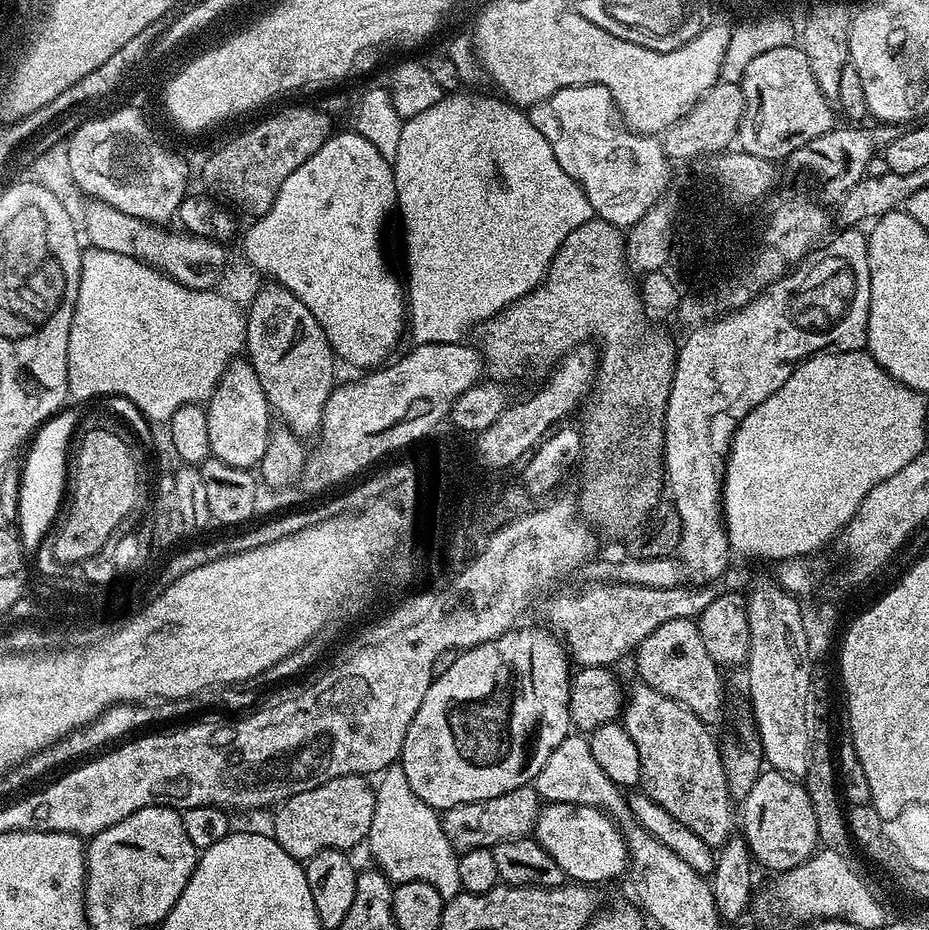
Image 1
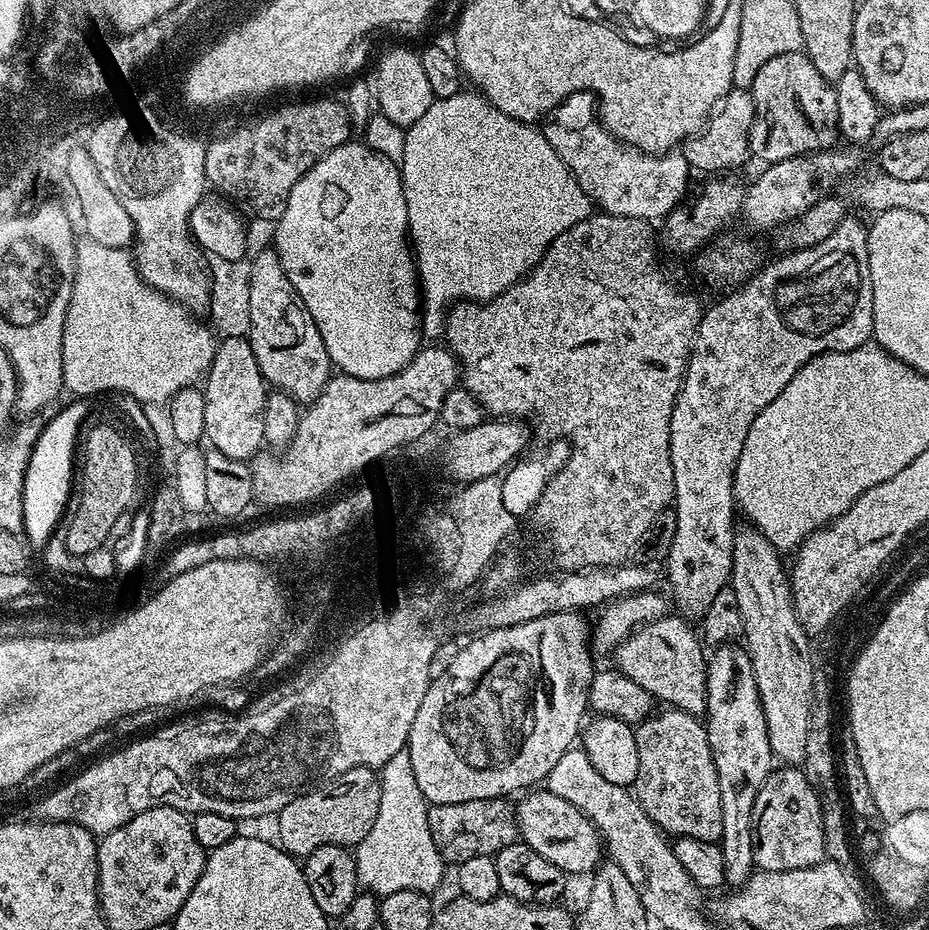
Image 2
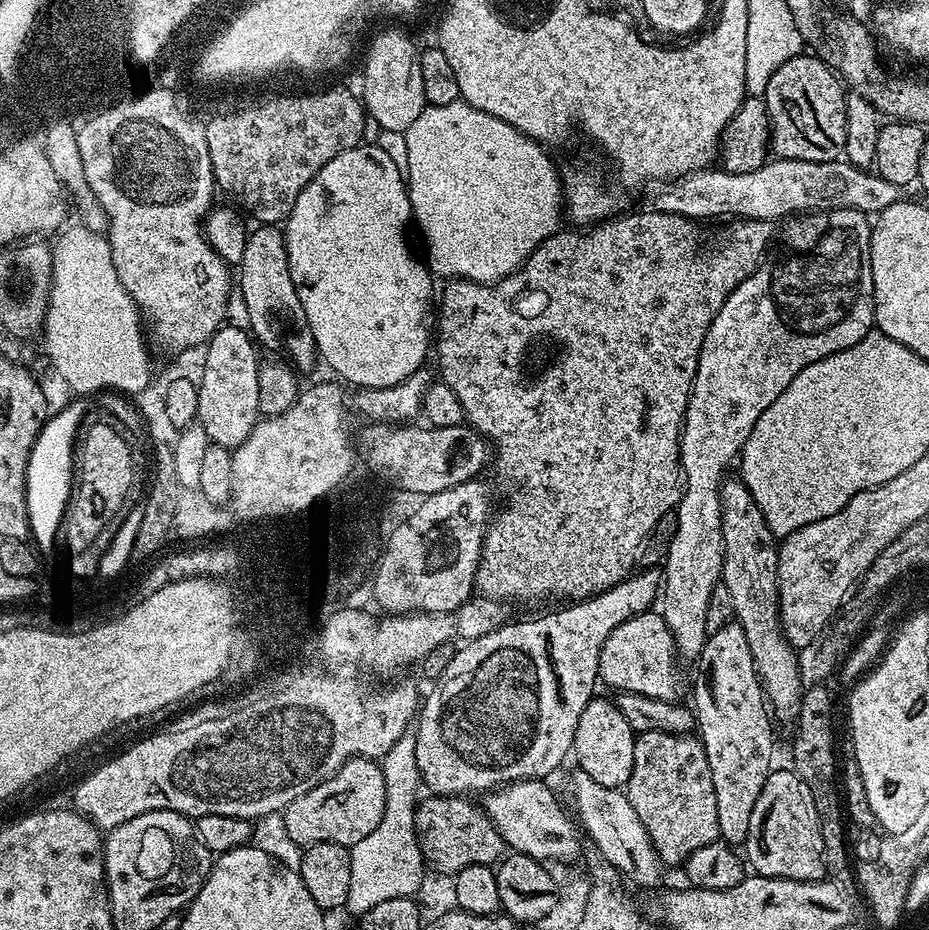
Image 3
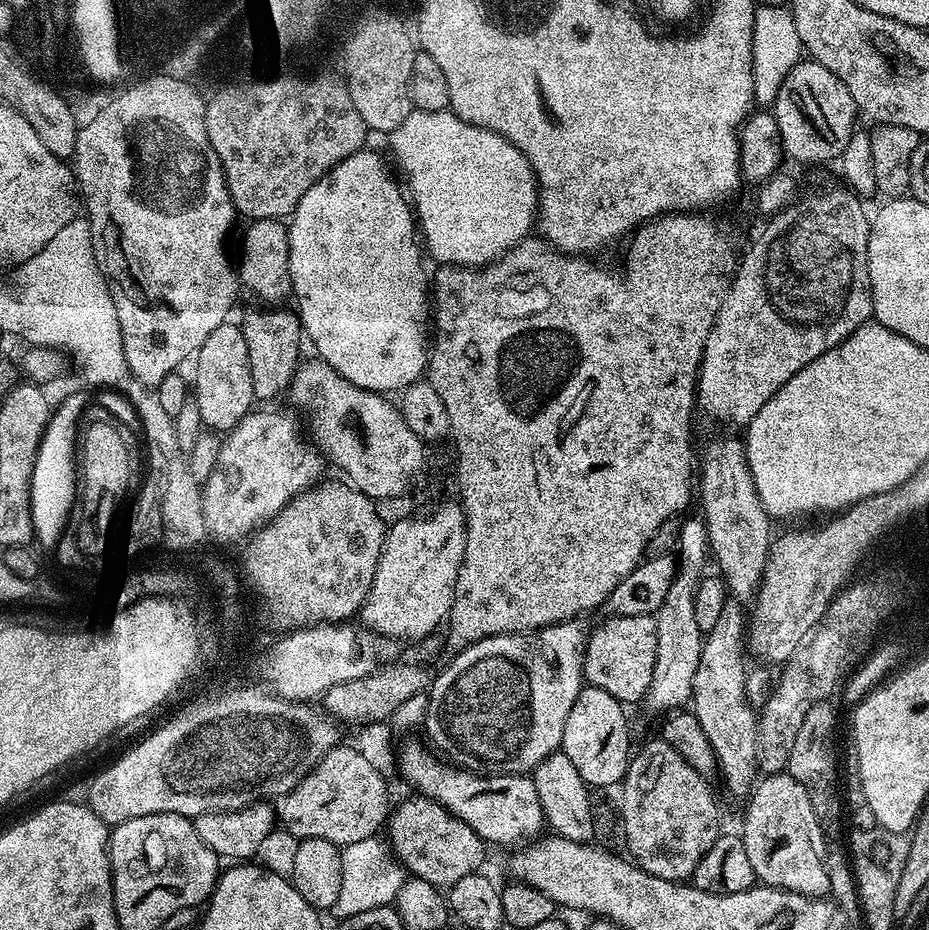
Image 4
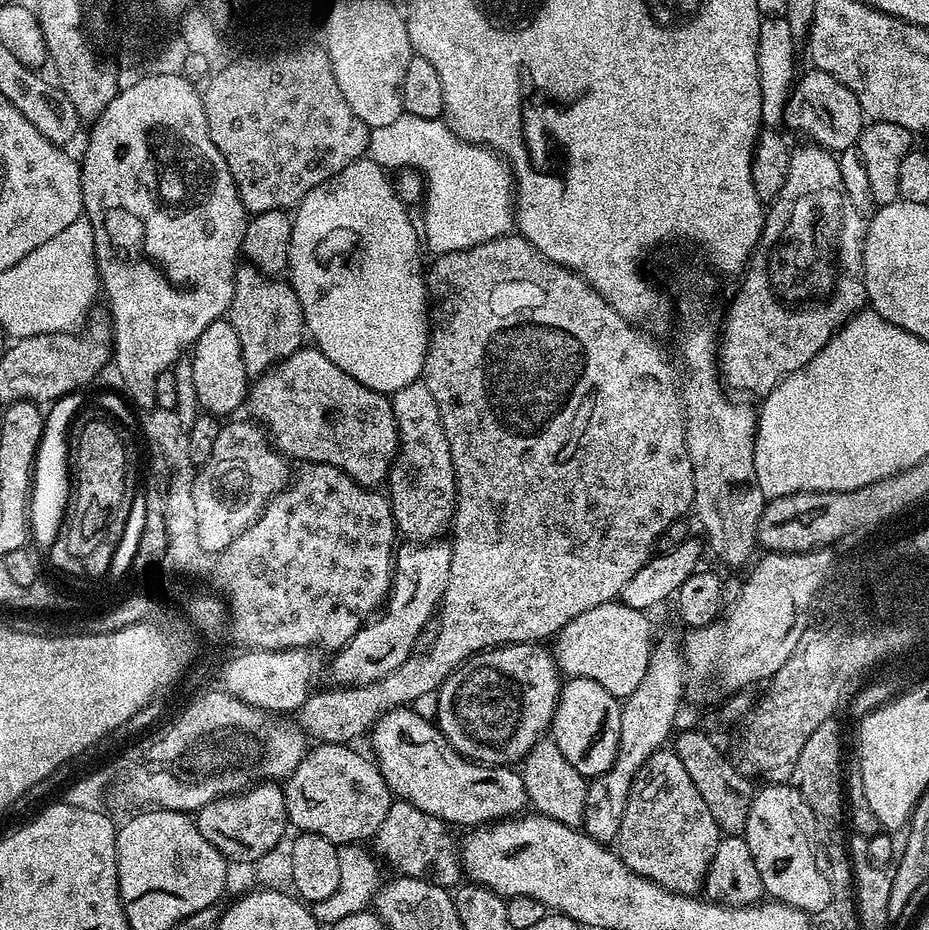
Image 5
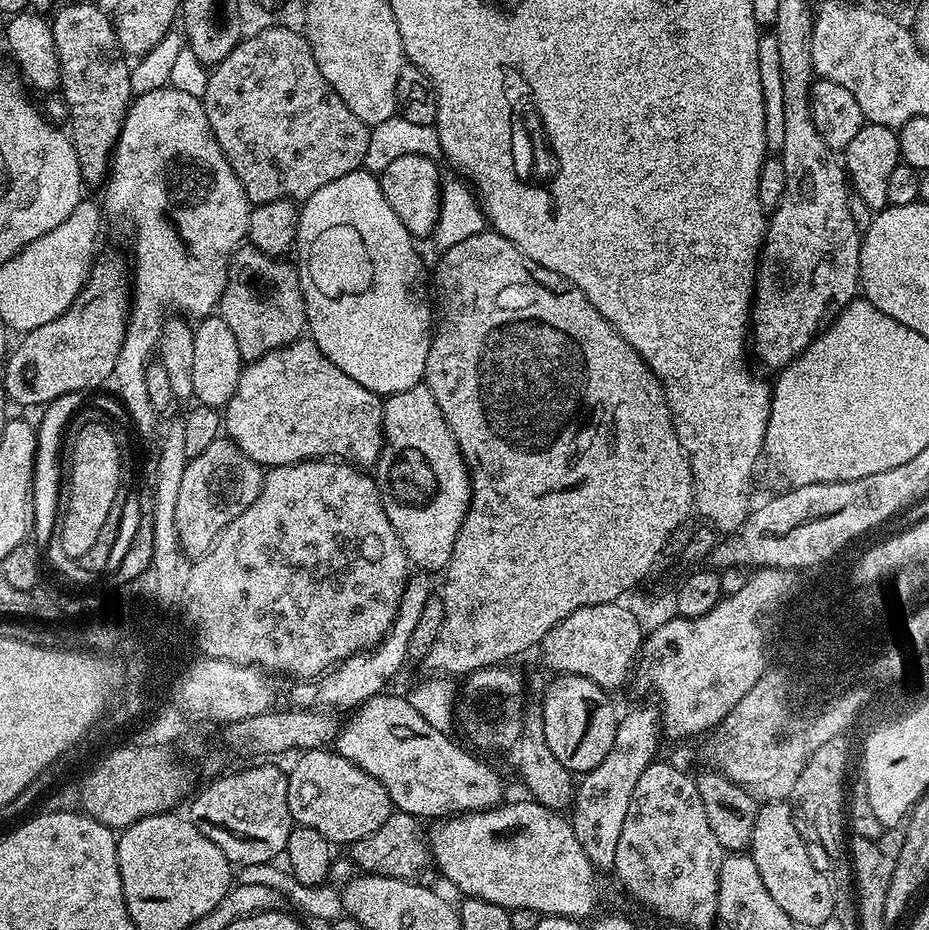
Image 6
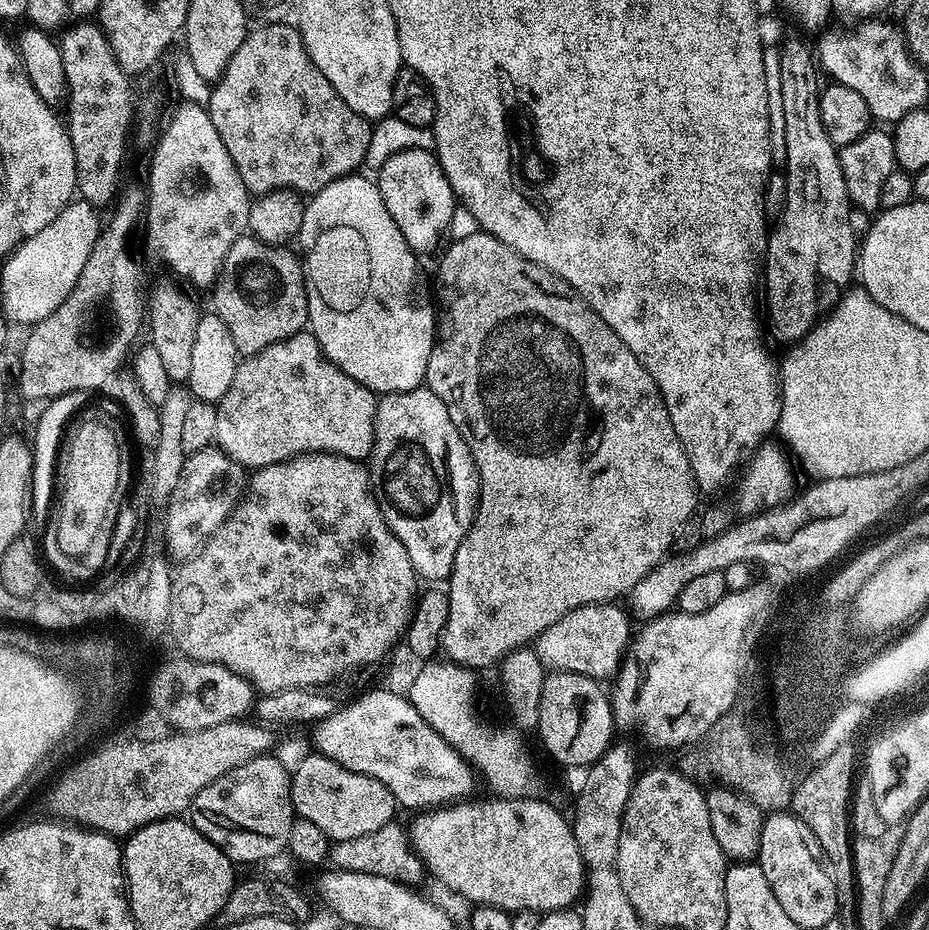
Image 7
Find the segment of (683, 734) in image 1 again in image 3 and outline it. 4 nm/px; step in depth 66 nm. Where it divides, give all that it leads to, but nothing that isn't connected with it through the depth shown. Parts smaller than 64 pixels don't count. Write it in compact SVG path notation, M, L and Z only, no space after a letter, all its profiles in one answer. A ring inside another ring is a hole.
M641 732L634 742L634 770L626 785L626 795L630 806L634 806L634 814L638 814L642 826L646 826L646 834L650 834L650 842L660 855L661 865L683 865L686 859L684 836L692 836L692 844L711 844L718 833L718 801L714 798L714 778L710 774L710 766L706 762L706 750L695 735L679 736L669 732Z

